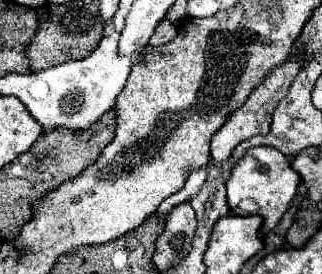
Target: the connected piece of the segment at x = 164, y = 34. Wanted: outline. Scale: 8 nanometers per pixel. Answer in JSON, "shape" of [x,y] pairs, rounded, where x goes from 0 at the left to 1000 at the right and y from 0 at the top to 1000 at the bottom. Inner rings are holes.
{"shape":[[[506,69],[506,77],[488,91],[481,120],[469,128],[469,142],[463,142],[463,164],[469,164],[469,172],[512,164],[512,157],[537,150],[537,135],[543,135],[543,128],[550,128],[550,99],[537,106],[537,84],[525,84],[519,69]]]}

